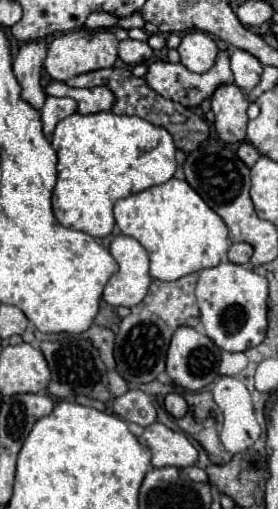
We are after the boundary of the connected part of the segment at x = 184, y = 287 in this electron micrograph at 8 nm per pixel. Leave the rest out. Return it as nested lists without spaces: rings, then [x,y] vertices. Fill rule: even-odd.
[[[189,274],[173,282],[153,280],[143,302],[133,306],[131,314],[121,320],[119,332],[115,338],[115,364],[117,364],[117,372],[127,382],[149,384],[157,380],[157,376],[165,370],[167,348],[169,348],[173,332],[179,326],[197,328],[199,308],[193,294],[195,282],[197,282],[197,274]]]

